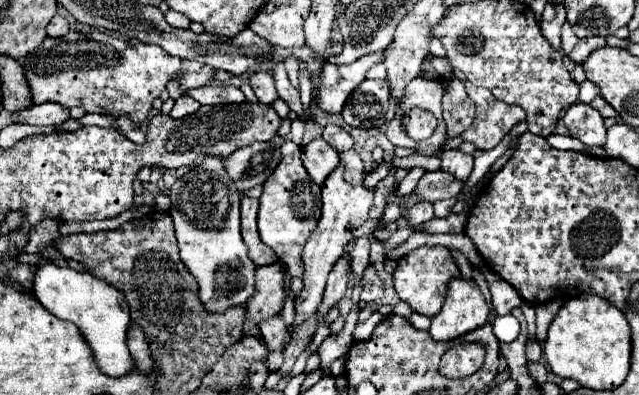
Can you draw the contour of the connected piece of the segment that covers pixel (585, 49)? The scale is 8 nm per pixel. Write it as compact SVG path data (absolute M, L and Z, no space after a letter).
M601 36L583 38L583 40L579 40L579 42L575 44L575 48L573 48L573 52L569 54L569 58L571 58L573 62L583 62L593 50L603 48L603 46L605 46L605 38L601 38Z

